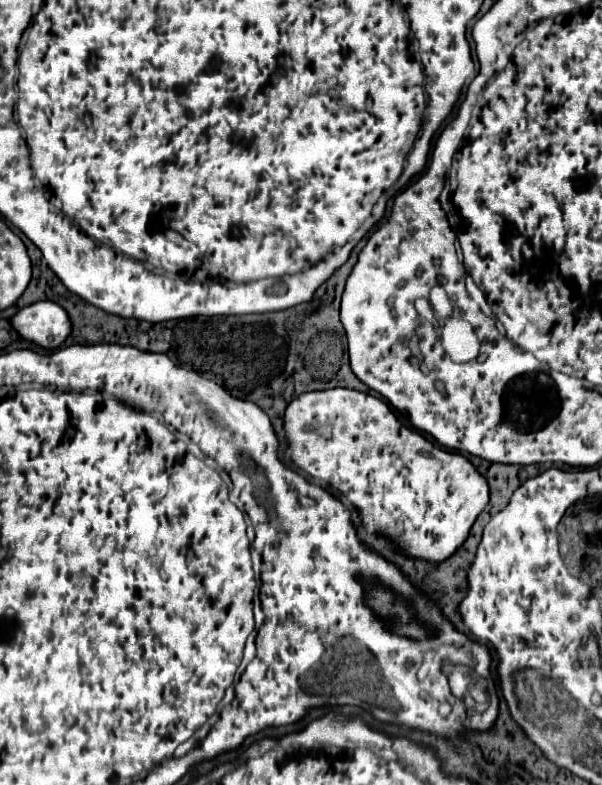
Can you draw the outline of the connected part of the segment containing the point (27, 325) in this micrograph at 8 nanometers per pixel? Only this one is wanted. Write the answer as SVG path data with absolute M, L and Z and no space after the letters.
M51 300L25 306L11 318L11 326L21 338L31 340L47 350L59 348L71 334L69 314Z

